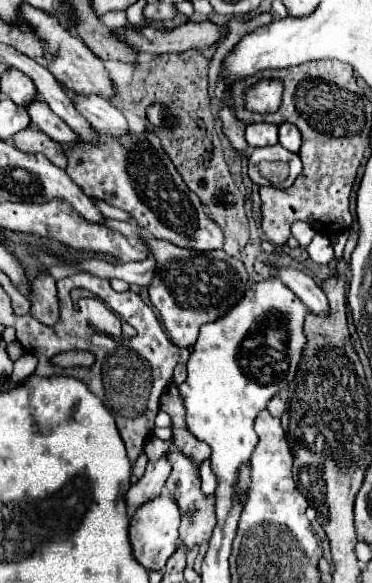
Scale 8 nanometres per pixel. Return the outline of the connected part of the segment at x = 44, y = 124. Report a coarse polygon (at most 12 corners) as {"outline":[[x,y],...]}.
{"outline":[[33,101],[27,107],[31,123],[59,143],[73,143],[75,133],[63,119]]}

